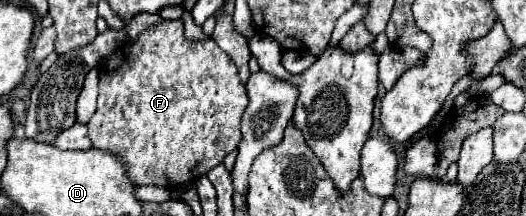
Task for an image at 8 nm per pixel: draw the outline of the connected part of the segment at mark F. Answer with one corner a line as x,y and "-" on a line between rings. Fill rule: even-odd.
163,20
143,30
137,40
119,46
99,68
99,104
87,124
93,148
109,150
125,160
131,180
165,188
187,186
223,164
223,158
239,146
239,122
247,108
245,86
239,84
237,66
211,38
187,40
181,20

